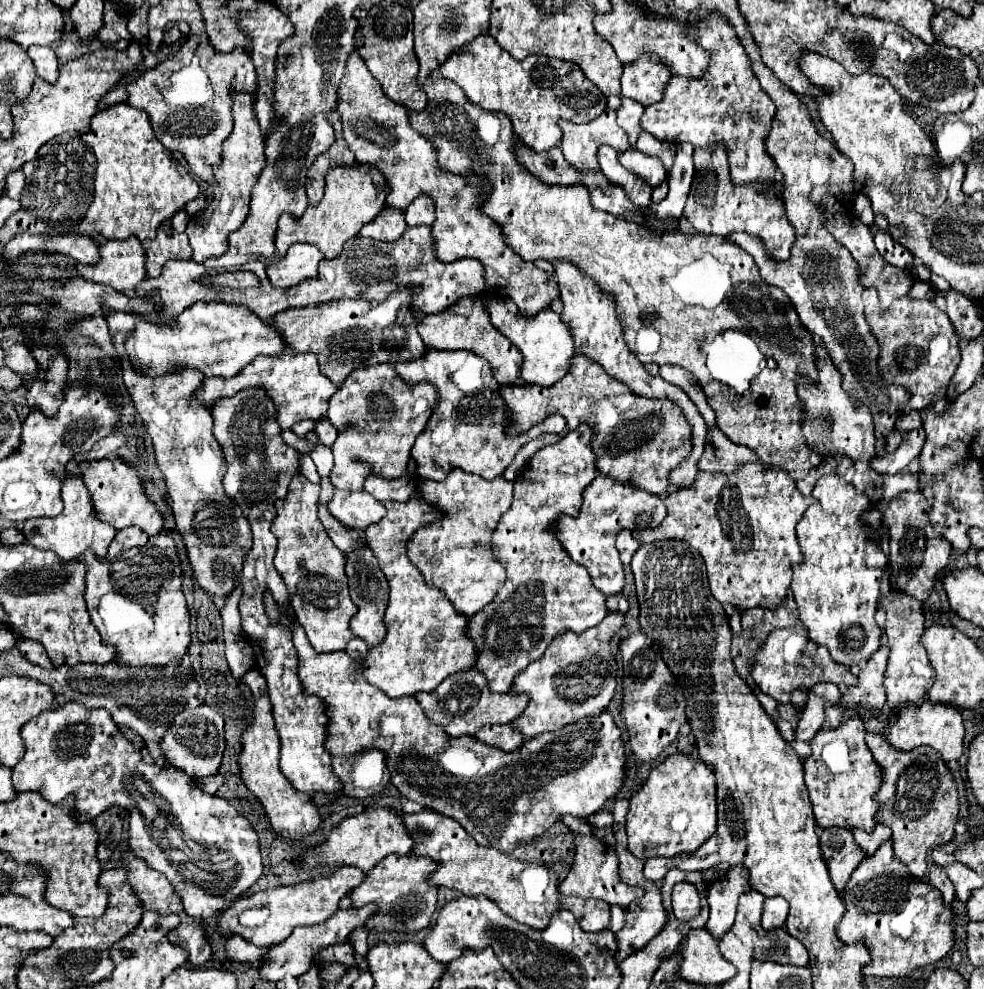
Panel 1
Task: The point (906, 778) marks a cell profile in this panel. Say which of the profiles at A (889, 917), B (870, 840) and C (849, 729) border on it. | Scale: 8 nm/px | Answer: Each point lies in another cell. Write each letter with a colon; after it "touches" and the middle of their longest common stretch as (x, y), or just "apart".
A: touches (903, 864)
B: touches (888, 827)
C: touches (880, 777)

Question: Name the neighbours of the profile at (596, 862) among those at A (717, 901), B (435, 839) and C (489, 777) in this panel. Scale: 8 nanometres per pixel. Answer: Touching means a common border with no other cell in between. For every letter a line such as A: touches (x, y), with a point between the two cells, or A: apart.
A: apart
B: touches (580, 896)
C: touches (574, 817)

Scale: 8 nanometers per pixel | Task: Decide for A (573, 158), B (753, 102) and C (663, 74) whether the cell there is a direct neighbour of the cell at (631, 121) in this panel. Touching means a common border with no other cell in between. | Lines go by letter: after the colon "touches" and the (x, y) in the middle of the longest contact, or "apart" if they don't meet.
A: touches (622, 129)
B: touches (640, 118)
C: touches (635, 100)

